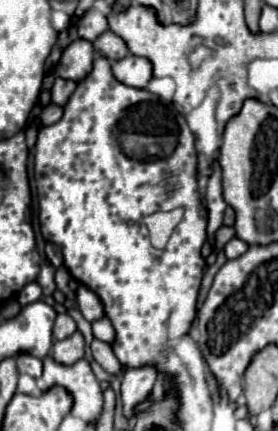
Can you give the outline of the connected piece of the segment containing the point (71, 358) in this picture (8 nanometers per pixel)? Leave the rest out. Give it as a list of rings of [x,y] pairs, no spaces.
[[[75,331],[67,339],[53,343],[53,359],[63,365],[73,365],[79,359],[83,359],[83,351],[85,351],[85,341],[79,331]]]

